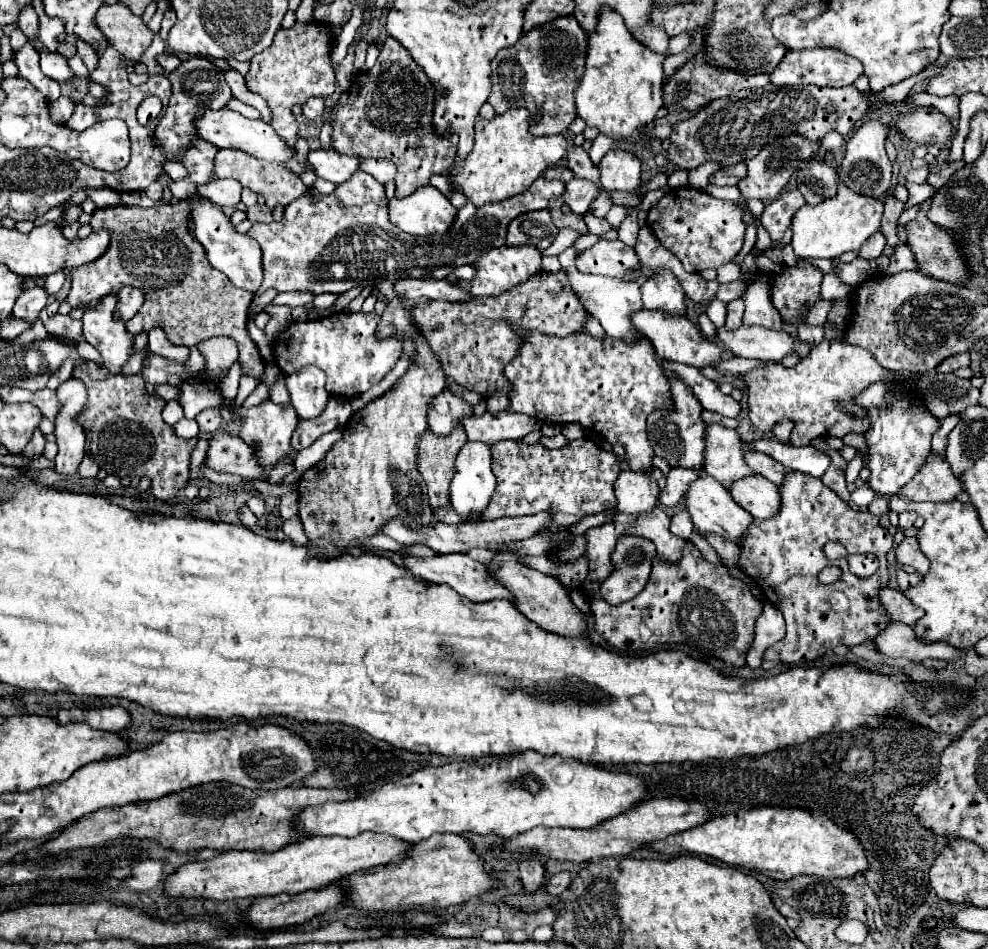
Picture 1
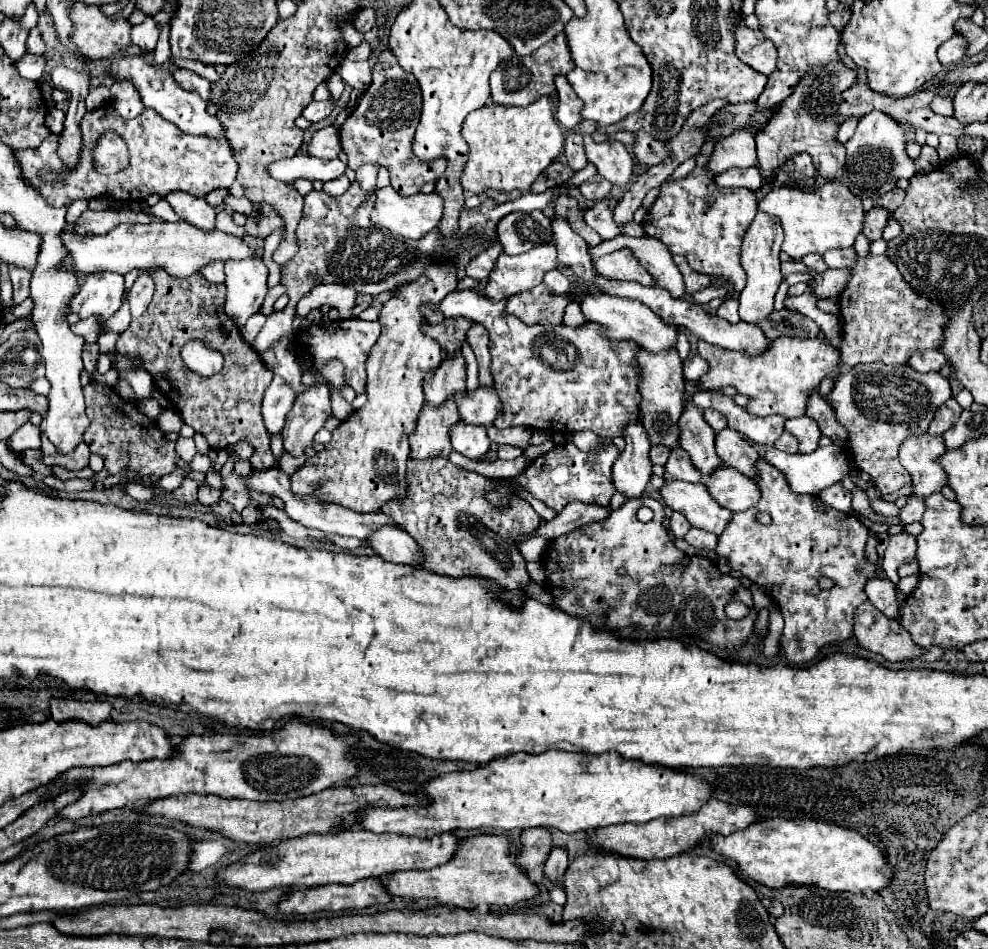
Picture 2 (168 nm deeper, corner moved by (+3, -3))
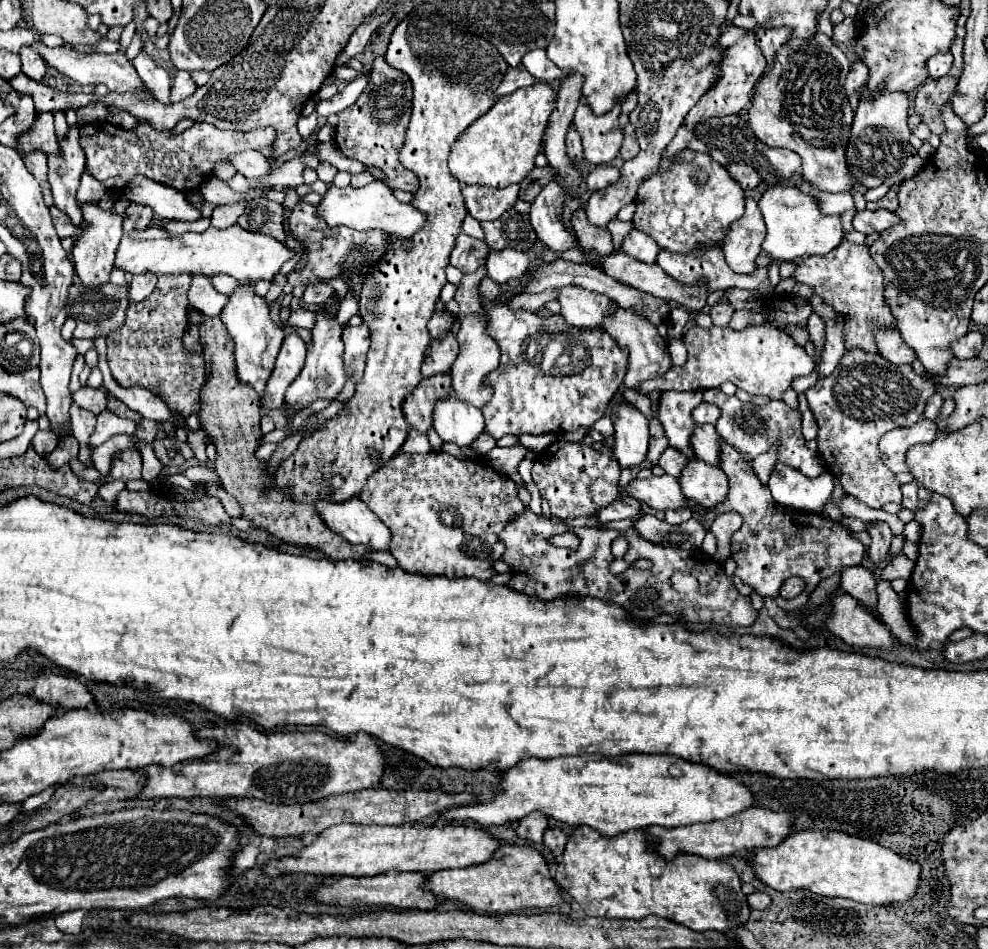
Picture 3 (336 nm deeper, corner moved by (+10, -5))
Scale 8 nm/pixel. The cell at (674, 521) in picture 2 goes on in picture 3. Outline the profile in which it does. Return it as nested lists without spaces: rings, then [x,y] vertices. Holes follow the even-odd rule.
[[[681,509],[681,511],[665,511],[665,521],[671,525],[679,525],[683,521],[691,519],[691,511],[689,509]]]

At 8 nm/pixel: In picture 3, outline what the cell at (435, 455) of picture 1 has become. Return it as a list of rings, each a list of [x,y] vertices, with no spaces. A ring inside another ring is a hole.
[[[449,373],[433,375],[429,379],[421,379],[421,383],[409,393],[409,399],[401,405],[405,419],[419,431],[427,433],[433,425],[433,405],[435,399],[451,393]]]

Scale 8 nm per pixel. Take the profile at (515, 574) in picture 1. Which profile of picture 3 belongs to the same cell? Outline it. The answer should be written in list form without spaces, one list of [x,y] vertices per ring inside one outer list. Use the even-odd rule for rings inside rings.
[[[431,451],[427,455],[397,453],[393,463],[387,463],[367,479],[359,497],[389,527],[389,553],[397,559],[401,569],[419,575],[445,575],[449,579],[475,577],[487,581],[493,575],[491,565],[499,561],[505,551],[497,539],[499,531],[509,519],[523,511],[523,503],[517,497],[517,485],[509,477],[503,477],[481,459],[455,459],[443,451]]]

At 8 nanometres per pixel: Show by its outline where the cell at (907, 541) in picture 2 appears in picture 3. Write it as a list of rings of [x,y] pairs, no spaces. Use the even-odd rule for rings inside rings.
[[[875,521],[867,529],[867,533],[871,537],[871,547],[867,549],[867,553],[869,553],[869,557],[871,557],[873,563],[879,563],[889,553],[889,545],[891,545],[891,539],[893,539],[891,529],[889,529],[889,525],[885,521]]]

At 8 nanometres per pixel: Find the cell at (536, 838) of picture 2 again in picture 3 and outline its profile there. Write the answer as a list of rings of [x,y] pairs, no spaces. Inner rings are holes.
[[[533,813],[533,815],[527,815],[525,819],[517,821],[515,825],[515,831],[519,837],[527,839],[527,841],[537,841],[541,843],[543,841],[543,831],[547,829],[547,817],[541,815],[541,813]]]

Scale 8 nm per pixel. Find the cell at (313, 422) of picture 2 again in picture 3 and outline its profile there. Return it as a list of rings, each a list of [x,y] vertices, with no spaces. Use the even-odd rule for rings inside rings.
[[[335,291],[333,297],[321,303],[319,309],[315,311],[315,325],[311,329],[311,343],[307,345],[305,367],[301,375],[287,387],[287,393],[285,393],[285,405],[291,413],[297,413],[303,407],[309,407],[317,399],[329,399],[331,395],[339,395],[339,391],[343,389],[347,381],[345,365],[343,365],[343,341],[341,341],[343,325],[337,321],[337,311],[335,311],[339,303],[341,299],[339,299],[339,293]]]

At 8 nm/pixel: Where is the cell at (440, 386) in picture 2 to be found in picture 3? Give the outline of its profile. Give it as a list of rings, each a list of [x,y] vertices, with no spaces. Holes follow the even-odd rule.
[[[449,331],[449,335],[431,341],[429,351],[423,359],[423,367],[421,367],[423,377],[445,373],[453,365],[453,361],[457,359],[457,353],[459,353],[459,345],[457,345],[457,339],[451,331]]]

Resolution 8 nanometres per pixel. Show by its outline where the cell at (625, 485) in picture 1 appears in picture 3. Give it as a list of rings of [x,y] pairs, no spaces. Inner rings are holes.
[[[629,403],[617,405],[609,417],[615,427],[613,455],[617,457],[623,469],[637,467],[647,455],[649,445],[647,417],[635,405]]]

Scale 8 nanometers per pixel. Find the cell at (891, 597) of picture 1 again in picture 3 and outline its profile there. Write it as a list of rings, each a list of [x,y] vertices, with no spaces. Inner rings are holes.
[[[861,565],[841,569],[841,589],[871,609],[875,607],[875,601],[877,601],[875,585],[877,581],[873,573]]]

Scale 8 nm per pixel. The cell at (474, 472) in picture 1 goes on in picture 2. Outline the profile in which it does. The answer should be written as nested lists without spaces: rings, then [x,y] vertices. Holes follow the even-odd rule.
[[[460,421],[452,427],[450,435],[452,435],[450,439],[452,439],[454,451],[474,461],[482,459],[490,451],[490,445],[492,445],[492,441],[488,441],[486,429],[480,425],[466,425]]]

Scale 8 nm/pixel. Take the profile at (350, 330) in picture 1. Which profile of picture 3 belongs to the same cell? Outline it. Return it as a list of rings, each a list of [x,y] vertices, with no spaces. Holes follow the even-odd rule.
[[[365,323],[359,327],[345,327],[343,343],[345,343],[343,361],[347,367],[347,375],[351,377],[355,373],[357,375],[355,381],[361,381],[365,369],[365,355],[369,349],[369,327],[365,327]]]

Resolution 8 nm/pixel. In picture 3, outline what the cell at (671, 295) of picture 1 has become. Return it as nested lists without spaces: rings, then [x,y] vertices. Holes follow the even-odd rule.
[[[631,229],[629,235],[625,235],[625,239],[623,239],[623,251],[627,255],[643,261],[643,263],[655,263],[657,253],[661,251],[661,247],[647,233]]]

